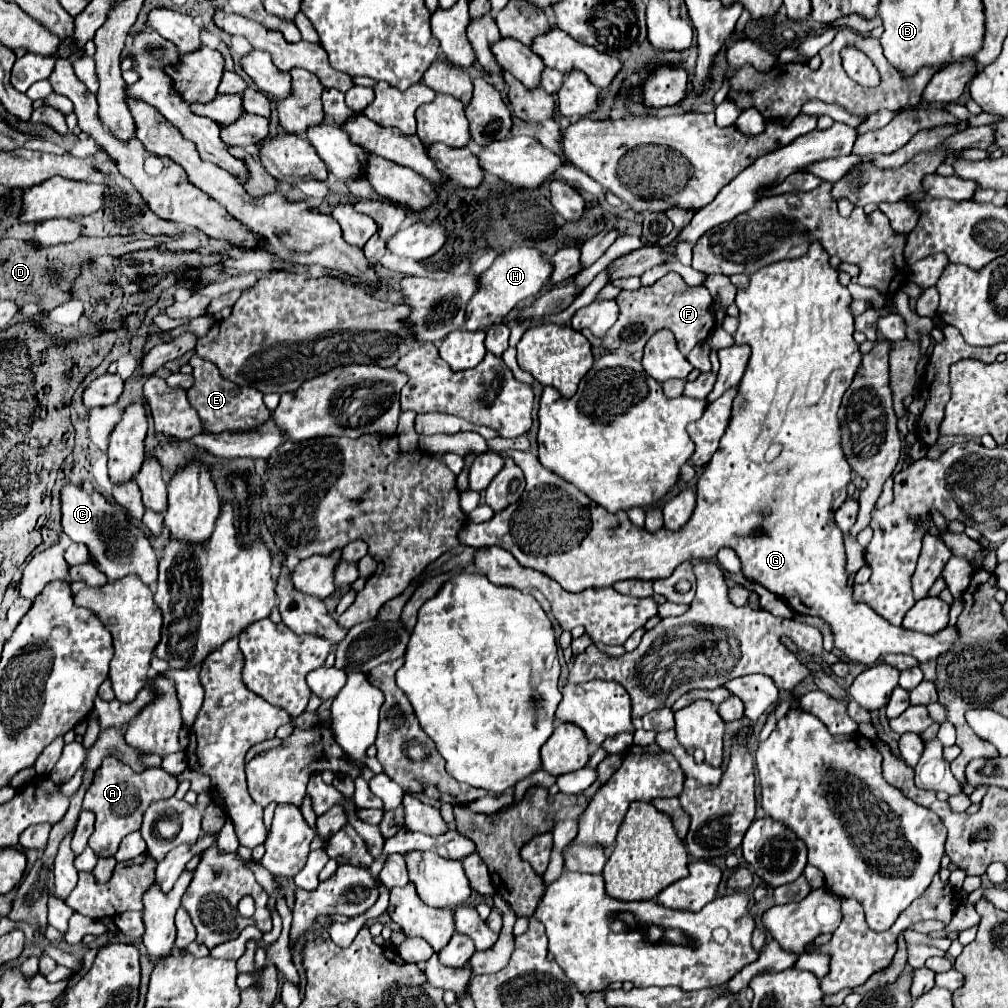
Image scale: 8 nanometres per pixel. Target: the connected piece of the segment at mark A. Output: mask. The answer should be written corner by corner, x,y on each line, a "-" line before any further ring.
106,758
106,762
102,762
102,766
98,768
98,774
94,774
94,782
90,784
90,790
86,792
82,804
84,810
92,810
96,814
96,828
94,834
90,836
88,846
96,852
98,858
114,856
122,838
130,832
140,830
146,808
152,802
172,798
176,788
178,788
176,778
164,772
162,768
150,768
136,774
124,762
118,762
116,758

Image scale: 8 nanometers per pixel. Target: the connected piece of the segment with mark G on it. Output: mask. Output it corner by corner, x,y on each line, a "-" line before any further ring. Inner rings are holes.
814,242
810,246
810,250
804,254
804,258
798,258
798,260
782,260
782,262
774,262
762,270
758,270
756,274
750,276
750,286
748,290
738,290
736,294
736,306
740,308
740,326
734,334
734,342
736,344
748,344
752,348
752,356
750,356
750,362
746,366
746,372
738,384
738,394
732,402
732,416
730,416
730,424
720,440
720,448
718,452
712,456
712,460
708,462
704,474
700,476
700,482
698,482
698,502
696,502
696,508
694,508
694,514
692,518
676,532
668,532
664,528
660,528
658,532
650,534
646,532
644,528
636,528
626,514
610,514
608,510
604,510
602,506
598,506
596,502
592,502
590,498
586,498
586,494
582,494
578,488
574,488
572,484
568,484
566,480
562,480
560,476
556,476
554,472
546,470
538,458
530,452
522,452
522,450
508,450
508,452
502,452
504,458
512,458
516,466
520,466
524,470
524,476
526,476
526,494
522,496
522,506
518,506
516,512
498,512
496,514
496,522
484,522
484,524
466,524
462,528
462,544
466,546
500,546
508,552
514,554
514,558
524,564
524,566
530,566
534,570
540,570
544,574
548,574
550,578
554,578
564,590
568,592
582,592
586,588
594,588
594,586
612,586
616,584
618,580
628,580
628,578
642,578
642,580
658,580
658,578
668,578
676,566
680,566
682,562
686,560
710,560
718,554
720,548
724,546
730,546
742,560
742,574
748,578
748,580
754,580
758,584
762,584
764,588
768,588
770,592
778,594
780,598
784,598
790,608
796,612
796,614
810,614
810,616
820,616
824,618
832,632
834,632
834,646
838,650
842,650
852,662
860,662
860,664
866,664
866,666
872,666
876,664
884,654
908,654
908,656
914,656
918,662
932,662
932,660
938,660
944,652
950,650
950,646
960,638
960,630
958,626
946,626
944,630
940,630
938,634
922,634
922,632
914,632
914,630
906,630
902,626
892,626
890,622
886,622
882,616
878,616
870,606
866,604
856,604
852,602
852,588
848,586
848,574
844,572
844,534
840,532
840,528
834,524
834,510
848,498
846,494
846,486
850,482
850,466
844,458
844,452
840,448
840,436
838,436
838,406
842,402
842,394
846,392
846,388
850,386
858,366
860,366
860,360
862,360
862,354
858,352
858,344
856,340
852,338
852,332
854,332
854,318
848,310
848,304
852,302
850,298
850,292
846,286
840,286
838,282
838,272
836,268
830,268
828,264
828,254
822,250
822,246
818,242

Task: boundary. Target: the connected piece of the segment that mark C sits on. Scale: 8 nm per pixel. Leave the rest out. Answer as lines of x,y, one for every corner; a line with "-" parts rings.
66,484
62,488
62,526
72,542
84,542
90,550
92,564
108,576
110,582
124,576
136,574
146,586
152,586
158,578
158,558
144,536
144,532
134,526
118,504
106,502
98,492
86,494
76,484

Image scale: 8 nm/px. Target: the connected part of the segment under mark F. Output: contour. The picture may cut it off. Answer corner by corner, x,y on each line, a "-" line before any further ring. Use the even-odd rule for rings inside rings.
668,272
664,278
656,280
652,286
642,286
634,292
622,290
616,302
620,306
620,316
616,324
610,328
610,332
600,340
600,344
606,348
622,348
630,354
640,352
646,340
654,332
666,328
676,336
678,350
684,356
688,356
688,352
696,344
706,342
706,338
716,326
714,314
712,314
712,298
706,286
688,286
678,272

